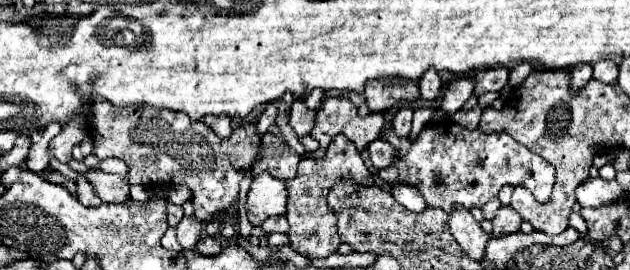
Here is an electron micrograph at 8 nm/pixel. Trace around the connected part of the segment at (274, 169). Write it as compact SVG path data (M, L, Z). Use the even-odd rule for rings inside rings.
M272 126L268 134L262 136L262 158L256 162L256 166L252 166L252 174L256 176L260 172L268 172L274 178L288 180L296 176L298 162L300 156L284 142L280 128Z

